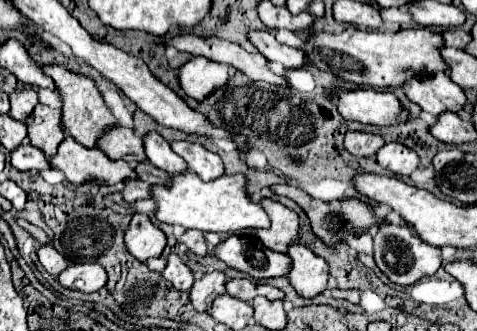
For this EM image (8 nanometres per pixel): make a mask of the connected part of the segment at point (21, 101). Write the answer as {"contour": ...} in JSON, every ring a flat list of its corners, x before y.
{"contour":[[20,88,20,90,14,90,10,94,10,116,18,122,24,122,26,116,30,116,30,112,34,110,34,106,38,104,38,96,36,92,30,88]]}

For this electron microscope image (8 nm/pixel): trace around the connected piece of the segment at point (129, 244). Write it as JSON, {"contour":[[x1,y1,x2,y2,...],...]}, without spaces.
{"contour":[[134,214,124,236,124,244,136,260,146,262,148,258,160,256,166,246,166,238,164,232,156,224,152,224,146,214]]}

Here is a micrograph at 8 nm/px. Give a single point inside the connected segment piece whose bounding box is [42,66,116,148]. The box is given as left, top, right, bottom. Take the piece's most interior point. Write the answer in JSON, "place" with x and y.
{"place":[84,115]}

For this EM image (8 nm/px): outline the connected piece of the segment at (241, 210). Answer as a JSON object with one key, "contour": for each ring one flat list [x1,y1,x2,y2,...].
{"contour":[[194,172,172,174,168,184,150,186,150,198,156,204,156,218,166,224,180,224,184,228,196,228,202,232,238,232,244,228,268,228,270,220,262,206,254,200,248,200,244,188,244,176,222,176,210,182,198,180]]}

